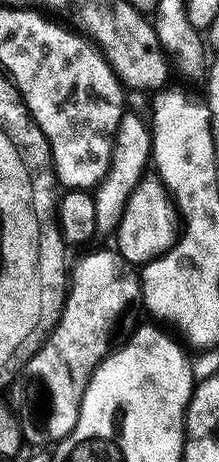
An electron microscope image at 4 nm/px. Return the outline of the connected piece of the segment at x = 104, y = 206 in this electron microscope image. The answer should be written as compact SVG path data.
M132 110L125 111L112 142L112 162L108 167L108 173L104 176L102 183L96 185L94 189L96 198L94 211L98 217L97 233L115 233L122 220L122 214L126 210L126 202L132 191L138 186L138 182L144 179L149 171L151 159L152 129L149 121L145 117L143 120L138 113L132 112Z

